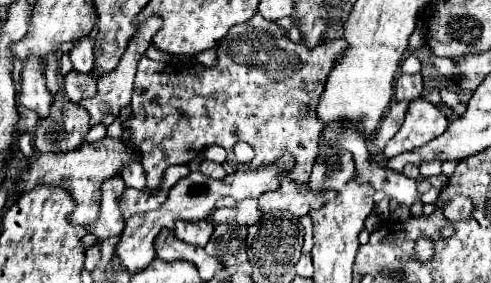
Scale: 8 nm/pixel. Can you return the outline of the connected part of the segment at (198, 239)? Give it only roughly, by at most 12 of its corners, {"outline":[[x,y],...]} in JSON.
{"outline":[[211,215],[197,221],[179,221],[175,237],[205,247],[215,225]]}

